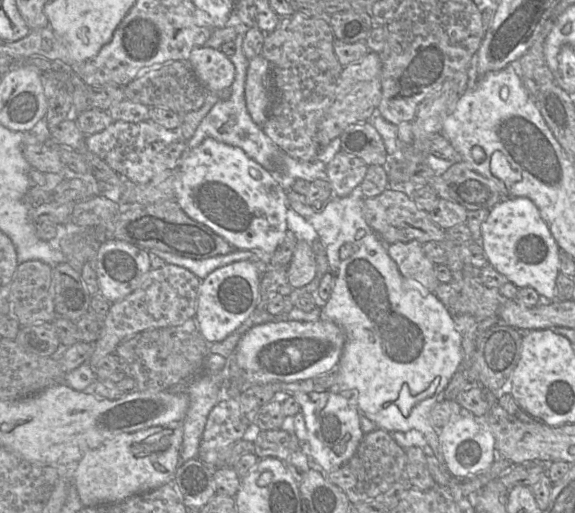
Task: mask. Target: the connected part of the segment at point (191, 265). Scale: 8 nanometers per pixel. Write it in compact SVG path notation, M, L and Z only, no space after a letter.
M234 249L228 254L203 260L186 259L172 254L164 255L164 261L166 262L165 264L173 264L183 267L197 276L200 281L220 267L226 266L233 262L245 260L255 263L260 272L260 275L262 275L268 269L268 265L259 260L253 252L245 250Z

